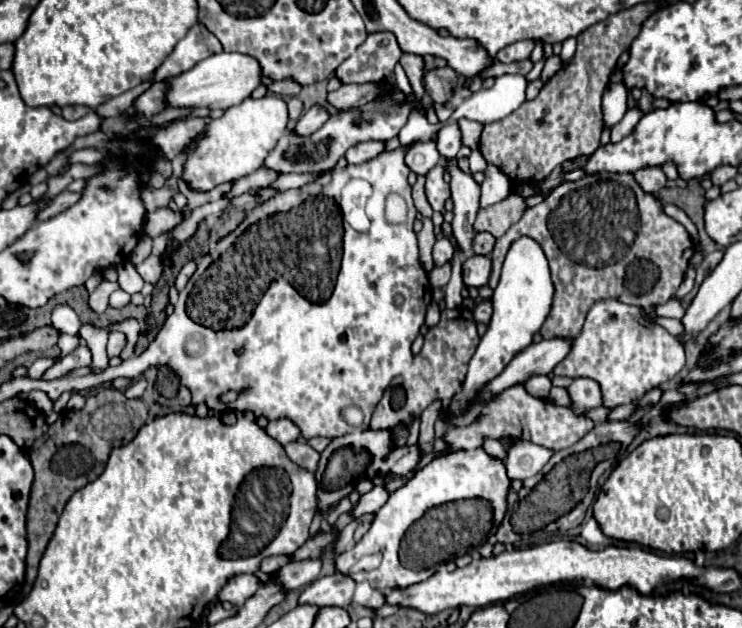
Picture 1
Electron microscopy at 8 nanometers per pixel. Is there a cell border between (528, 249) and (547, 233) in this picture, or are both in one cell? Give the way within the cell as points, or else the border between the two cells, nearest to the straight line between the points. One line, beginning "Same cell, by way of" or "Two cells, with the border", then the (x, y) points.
Two cells, with the border (494, 290), (498, 286), (504, 259), (512, 243), (520, 237), (528, 236), (540, 243), (548, 258), (552, 281), (555, 287), (553, 298)

